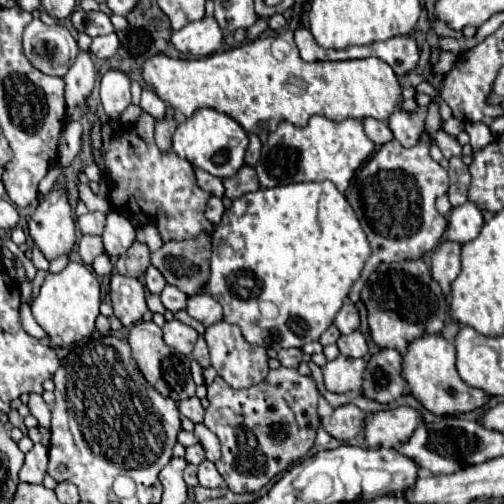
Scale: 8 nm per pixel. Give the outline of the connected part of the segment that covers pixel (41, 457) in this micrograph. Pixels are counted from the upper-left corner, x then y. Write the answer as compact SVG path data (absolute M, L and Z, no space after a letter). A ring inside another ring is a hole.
M35 443L33 449L25 455L25 463L19 471L19 481L25 483L41 483L47 469L47 447Z

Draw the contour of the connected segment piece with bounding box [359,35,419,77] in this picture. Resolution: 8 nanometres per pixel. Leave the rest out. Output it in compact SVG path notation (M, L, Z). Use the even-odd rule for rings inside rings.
M399 35L381 43L359 47L359 59L363 57L379 57L387 65L391 65L391 69L399 77L399 75L411 73L417 67L419 49L411 35Z

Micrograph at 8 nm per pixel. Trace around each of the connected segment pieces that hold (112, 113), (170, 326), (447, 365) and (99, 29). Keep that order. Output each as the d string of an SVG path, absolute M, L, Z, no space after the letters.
M107 71L101 79L101 103L109 123L117 123L121 113L131 105L129 77L121 71Z
M177 319L167 321L165 327L163 327L163 339L165 339L165 343L169 347L177 349L179 353L187 355L187 357L191 355L197 337L199 335L197 335L197 331L193 327L189 327L189 325L185 325L185 323L177 321Z
M425 335L415 339L409 345L407 355L403 357L403 377L407 379L411 387L411 395L423 403L425 409L429 409L435 415L459 415L469 413L475 409L481 409L489 395L481 389L469 387L455 369L455 345L443 339L443 335Z
M77 9L73 15L71 15L71 21L73 21L73 27L79 31L79 33L87 33L89 37L97 37L97 35L107 35L107 33L113 33L113 23L109 21L109 17L101 11L83 11L83 9Z

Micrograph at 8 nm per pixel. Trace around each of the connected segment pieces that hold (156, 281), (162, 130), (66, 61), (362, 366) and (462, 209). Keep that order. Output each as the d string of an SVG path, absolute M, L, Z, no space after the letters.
M151 265L151 267L147 269L147 273L145 273L145 285L147 285L147 289L149 289L151 293L161 293L161 289L167 285L167 281L165 281L165 277L161 275L161 271Z
M165 117L155 123L155 141L163 153L171 151L171 137L175 133L175 127L177 127L177 121L173 117Z
M33 19L23 33L23 53L25 57L31 61L33 67L37 67L41 73L45 75L55 75L55 77L63 77L69 67L75 63L77 55L79 55L79 47L75 37L63 27L63 25L45 25L41 19Z
M339 355L337 359L327 361L327 365L323 367L325 385L331 393L361 391L365 369L367 369L367 359L351 359Z
M467 201L451 211L445 237L449 241L457 241L463 245L467 241L473 241L479 235L481 227L483 227L483 211L475 203Z

